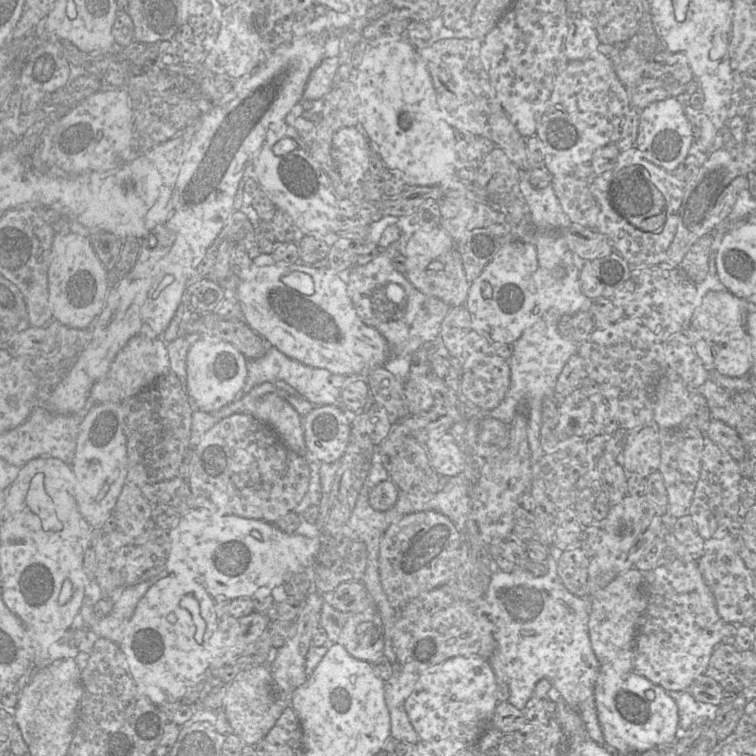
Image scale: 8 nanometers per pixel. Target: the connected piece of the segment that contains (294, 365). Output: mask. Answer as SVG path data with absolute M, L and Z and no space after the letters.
M269 346L265 355L247 361L247 378L244 387L235 397L240 399L257 385L265 382L284 381L314 406L341 406L341 390L347 376L333 374L325 369L312 368L291 359L277 348Z

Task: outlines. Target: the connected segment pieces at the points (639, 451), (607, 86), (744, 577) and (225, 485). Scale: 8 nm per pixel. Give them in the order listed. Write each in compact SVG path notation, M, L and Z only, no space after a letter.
M654 425L630 431L622 451L623 468L647 478L660 464L658 428Z
M597 51L586 59L569 61L565 69L561 73L556 74L555 78L553 79L553 90L545 104L545 109L535 133L535 136L537 136L542 141L544 146L544 167L549 171L551 175L566 175L571 174L577 165L590 162L593 154L597 149L608 144L615 144L618 141L625 117L631 109L633 108L629 102L629 91L618 78L614 70L613 62L608 54L604 53L603 51Z
M727 533L704 542L703 555L697 561L703 579L715 600L719 616L725 623L743 625L744 619L755 607L751 594L751 581L748 569L740 556L736 537Z
M249 413L220 420L195 448L189 447L184 465L184 481L190 488L193 508L267 523L275 523L295 509L309 480L307 459L289 449L270 426Z

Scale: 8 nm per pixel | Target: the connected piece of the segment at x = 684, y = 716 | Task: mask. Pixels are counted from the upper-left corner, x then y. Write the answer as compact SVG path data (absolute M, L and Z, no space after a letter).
M666 691L675 701L679 714L679 731L687 730L697 719L707 717L713 722L717 706L698 702L687 691Z

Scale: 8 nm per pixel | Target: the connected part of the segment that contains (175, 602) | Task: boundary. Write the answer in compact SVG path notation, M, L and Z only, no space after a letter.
M171 576L157 580L138 602L135 611L124 630L119 647L122 650L131 677L139 691L156 705L180 701L188 689L206 676L211 662L210 639L217 629L218 618L214 599L200 584L178 581Z

